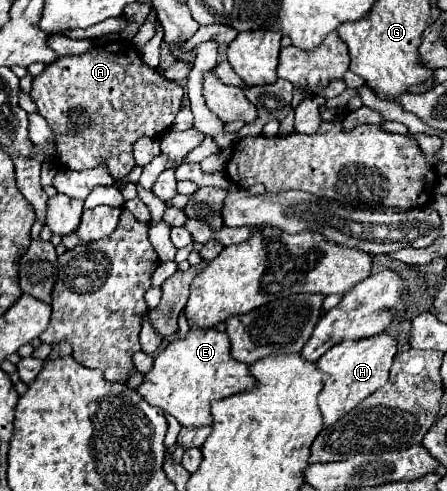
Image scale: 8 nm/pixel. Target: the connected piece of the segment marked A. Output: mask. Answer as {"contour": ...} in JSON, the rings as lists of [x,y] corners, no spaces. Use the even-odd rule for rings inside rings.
{"contour":[[[118,39],[104,45],[96,45],[84,55],[62,57],[46,65],[46,69],[38,77],[34,77],[30,97],[56,135],[58,157],[62,165],[74,171],[84,171],[106,161],[112,169],[112,175],[116,179],[122,179],[134,169],[134,143],[140,137],[160,137],[172,127],[174,117],[182,107],[184,89],[178,83],[164,79],[156,69],[148,67],[130,41]]]}

